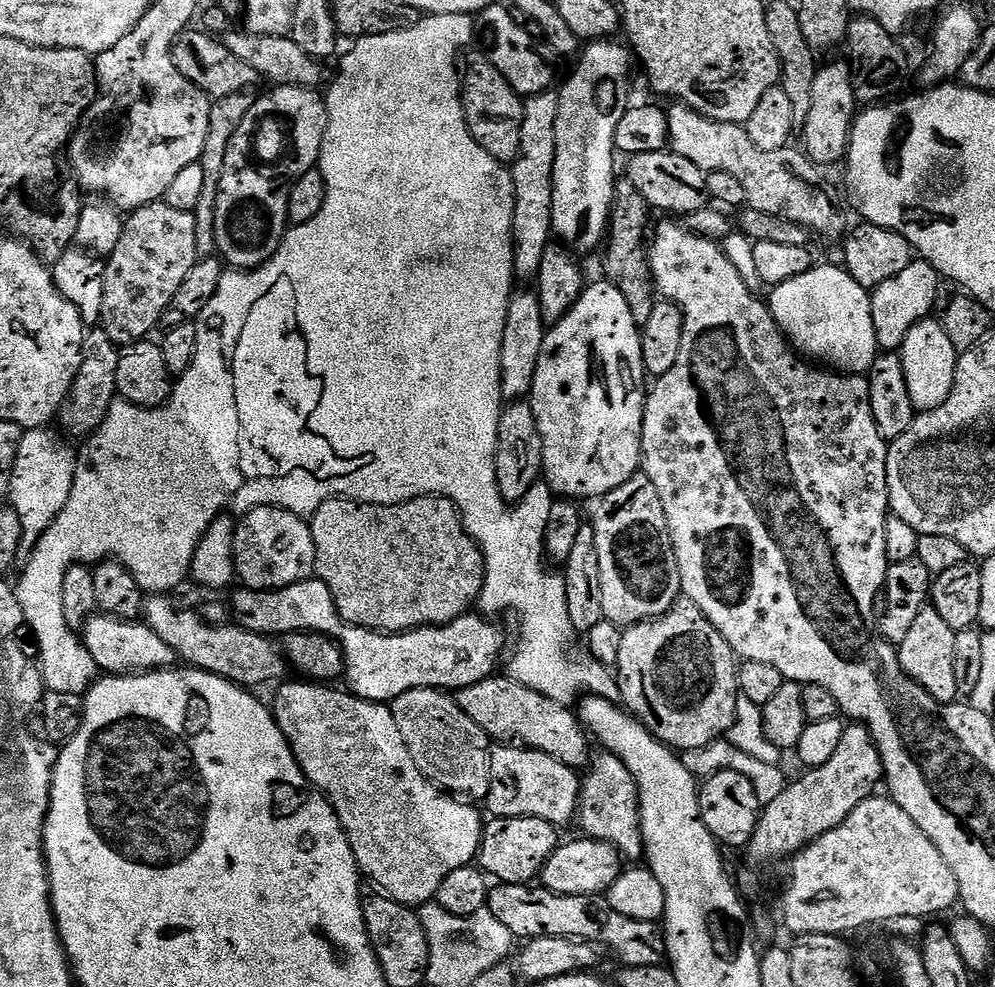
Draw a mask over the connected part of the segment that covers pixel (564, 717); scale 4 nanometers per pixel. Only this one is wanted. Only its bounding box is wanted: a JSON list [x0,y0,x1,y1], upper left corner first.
[454,674,589,770]

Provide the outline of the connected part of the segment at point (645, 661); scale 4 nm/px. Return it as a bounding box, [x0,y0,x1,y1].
[614,598,740,753]

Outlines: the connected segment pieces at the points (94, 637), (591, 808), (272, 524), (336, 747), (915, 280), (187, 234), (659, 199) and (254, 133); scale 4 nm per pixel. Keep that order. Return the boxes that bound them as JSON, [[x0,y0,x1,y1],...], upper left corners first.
[[82,614,178,676],[578,750,644,862],[234,508,316,592],[270,682,485,906],[871,258,942,352],[99,202,198,346],[626,150,708,218],[214,84,328,270]]

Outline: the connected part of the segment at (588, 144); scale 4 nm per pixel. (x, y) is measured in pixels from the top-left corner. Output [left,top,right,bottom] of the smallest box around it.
[552,39,629,254]

